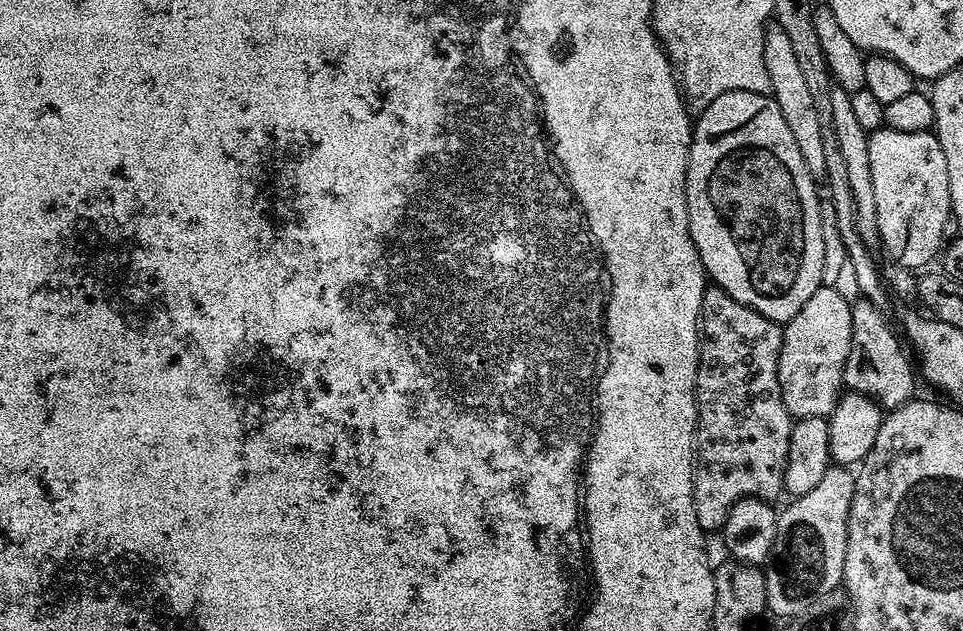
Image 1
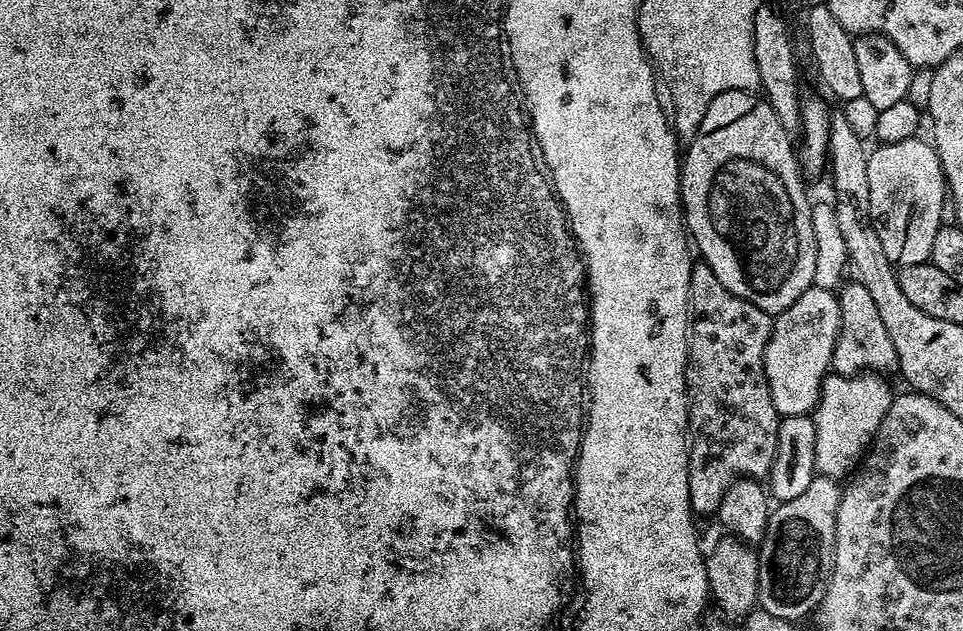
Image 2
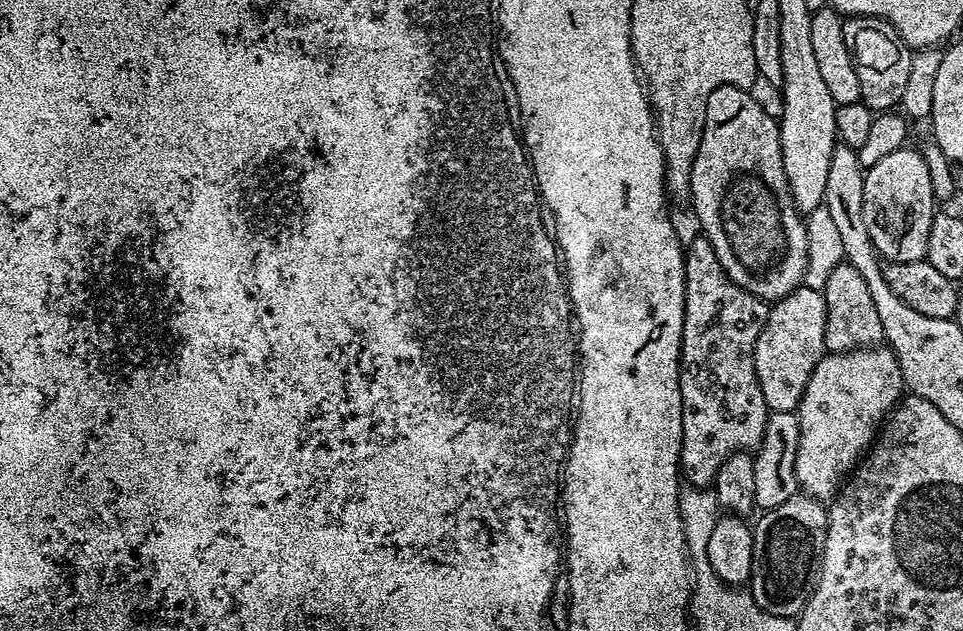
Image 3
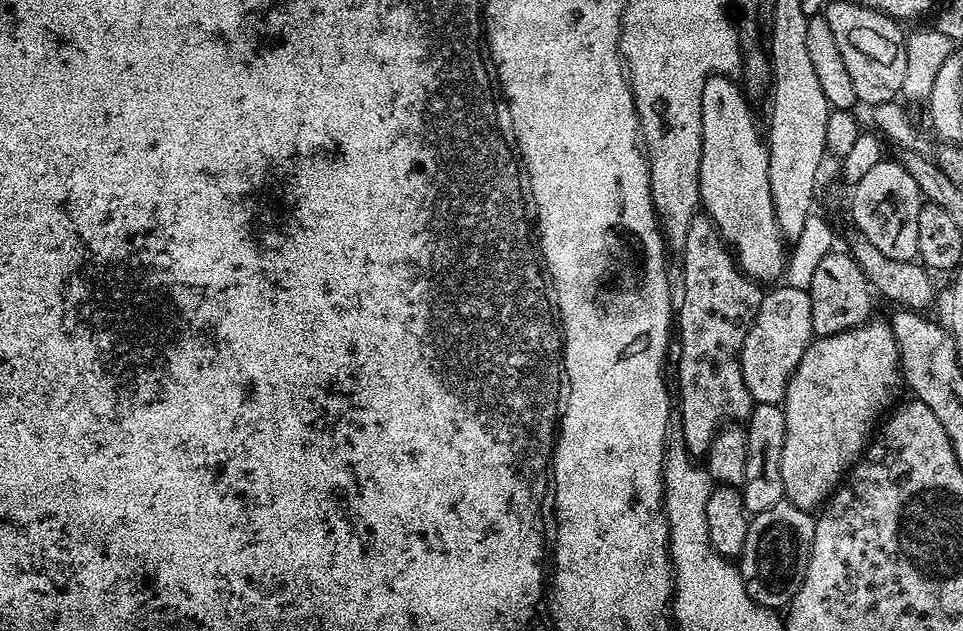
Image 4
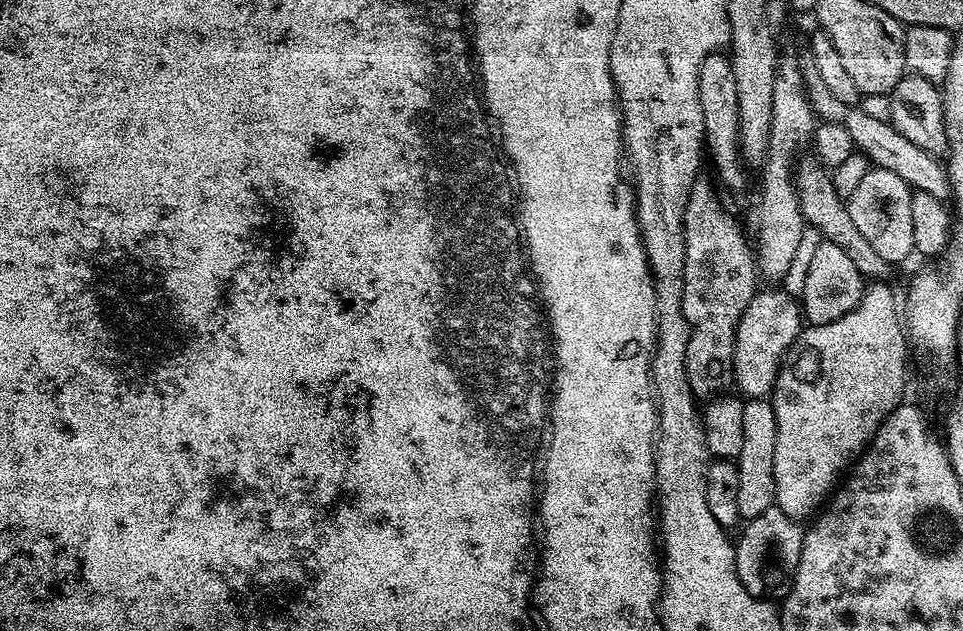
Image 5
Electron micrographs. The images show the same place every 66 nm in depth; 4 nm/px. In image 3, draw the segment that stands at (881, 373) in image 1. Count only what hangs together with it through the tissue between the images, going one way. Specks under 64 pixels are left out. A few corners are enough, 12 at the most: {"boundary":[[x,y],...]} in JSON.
{"boundary":[[836,265],[822,291],[828,352],[884,340],[862,274]]}

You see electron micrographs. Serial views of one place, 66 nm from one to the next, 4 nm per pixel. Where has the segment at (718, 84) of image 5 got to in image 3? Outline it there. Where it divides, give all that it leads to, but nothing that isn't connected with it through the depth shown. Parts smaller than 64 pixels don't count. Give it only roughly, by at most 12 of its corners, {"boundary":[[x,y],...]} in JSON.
{"boundary":[[718,86],[690,170],[699,231],[738,286],[805,283],[780,126]]}

